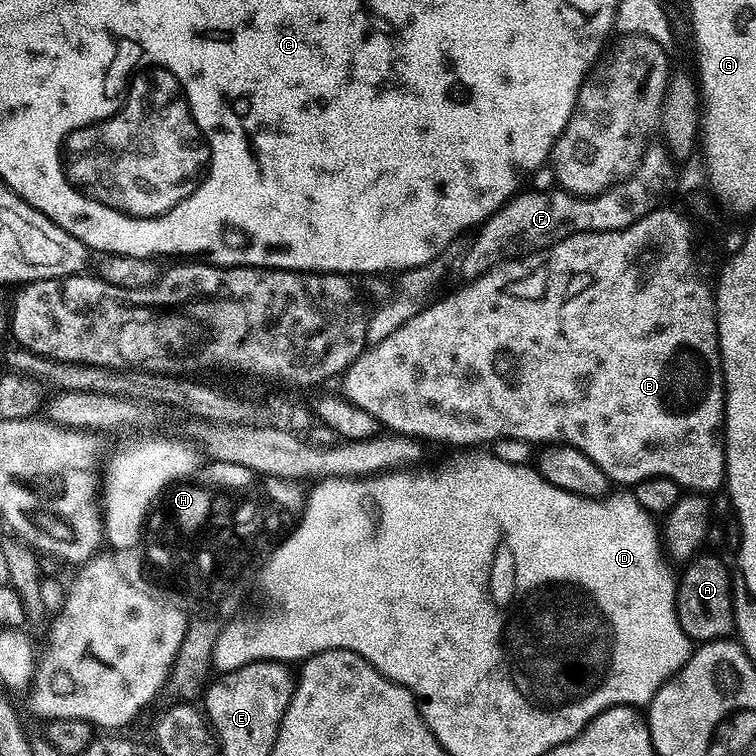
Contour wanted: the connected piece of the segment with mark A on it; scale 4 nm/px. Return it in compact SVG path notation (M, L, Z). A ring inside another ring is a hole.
M700 554L683 565L684 573L679 573L676 586L676 613L682 630L693 642L707 642L709 640L723 640L733 635L736 626L736 612L732 608L732 589L734 576L719 560L716 554Z

